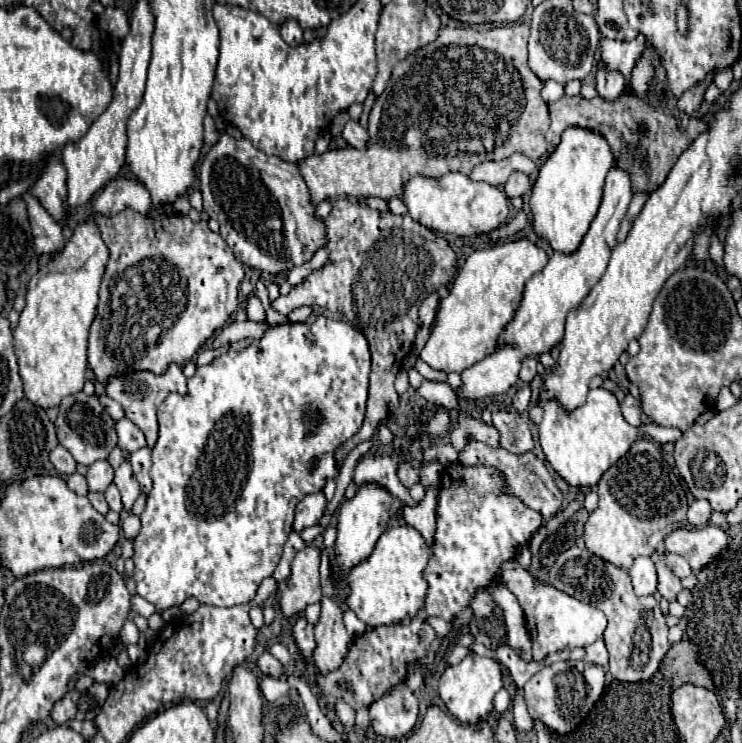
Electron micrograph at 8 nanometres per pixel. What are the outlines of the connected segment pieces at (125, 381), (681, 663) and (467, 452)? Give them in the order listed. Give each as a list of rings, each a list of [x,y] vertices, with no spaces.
[[[171,363],[163,375],[157,375],[157,373],[151,373],[151,371],[133,371],[133,373],[127,373],[127,375],[109,377],[107,383],[105,383],[105,393],[111,399],[115,399],[117,403],[121,403],[125,417],[131,419],[145,433],[147,447],[153,447],[155,441],[157,441],[157,407],[163,403],[163,399],[171,391],[187,393],[185,375],[183,375],[181,367],[175,365],[175,363]]]
[[[679,641],[673,643],[661,661],[659,671],[653,675],[653,679],[665,679],[665,677],[675,677],[675,687],[683,683],[693,683],[699,687],[713,689],[713,681],[709,679],[709,671],[701,667],[695,661],[697,653],[693,651],[693,645],[689,641]]]
[[[469,439],[467,445],[459,451],[459,461],[465,463],[465,465],[489,463],[489,465],[493,465],[493,467],[501,467],[501,473],[505,475],[509,493],[511,493],[511,495],[517,495],[527,507],[539,511],[545,519],[553,517],[553,515],[559,511],[561,503],[563,503],[563,493],[557,489],[553,475],[547,471],[545,463],[543,463],[533,451],[527,451],[527,453],[523,453],[523,455],[515,455],[515,453],[507,451],[505,447],[491,449],[491,447],[489,447],[487,443],[483,443],[483,441]]]

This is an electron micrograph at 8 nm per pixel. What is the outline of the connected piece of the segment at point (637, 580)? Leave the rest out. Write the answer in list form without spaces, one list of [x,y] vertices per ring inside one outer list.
[[[637,557],[629,569],[635,595],[653,595],[657,589],[657,571],[649,557]]]

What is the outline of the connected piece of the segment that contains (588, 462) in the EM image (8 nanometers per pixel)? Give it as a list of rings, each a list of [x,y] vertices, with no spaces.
[[[603,387],[589,389],[587,403],[573,411],[565,411],[557,399],[551,399],[543,409],[543,421],[539,423],[539,443],[547,455],[547,461],[573,487],[597,485],[601,475],[617,463],[639,437],[647,437],[655,443],[669,443],[677,441],[681,431],[653,423],[631,427],[621,415],[617,397]]]

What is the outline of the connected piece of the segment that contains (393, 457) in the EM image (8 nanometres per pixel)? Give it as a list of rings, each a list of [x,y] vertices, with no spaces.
[[[395,449],[391,455],[363,455],[355,465],[355,485],[361,483],[381,483],[383,487],[389,487],[391,495],[395,495],[403,505],[413,505],[413,497],[409,495],[409,489],[403,487],[403,483],[397,477],[401,461],[401,449]]]

